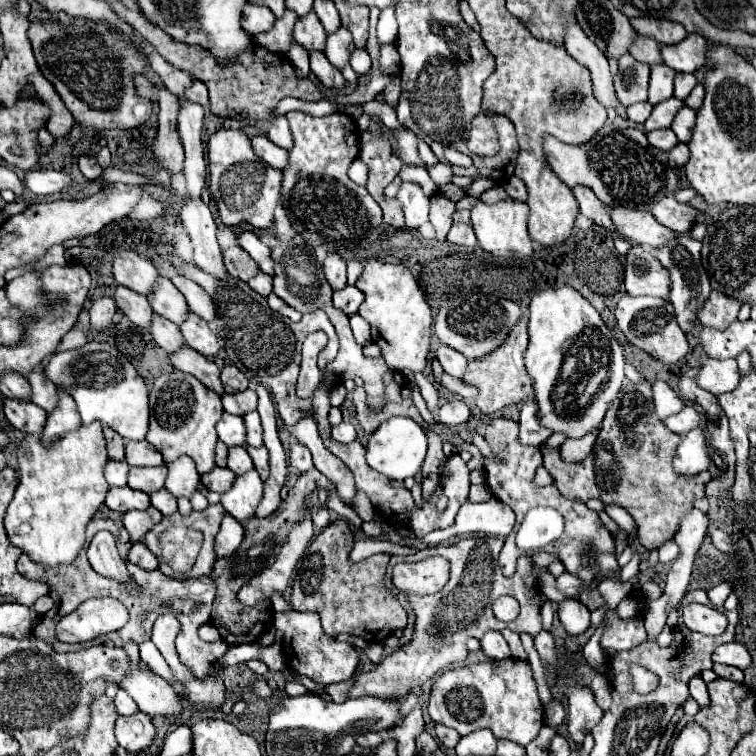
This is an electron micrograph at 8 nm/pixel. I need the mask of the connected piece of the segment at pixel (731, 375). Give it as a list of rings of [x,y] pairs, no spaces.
[[[706,358],[702,368],[700,368],[700,374],[696,378],[696,382],[712,392],[712,394],[724,394],[724,392],[730,392],[738,386],[740,382],[740,372],[738,372],[738,366],[736,366],[736,360],[714,360],[714,358]]]

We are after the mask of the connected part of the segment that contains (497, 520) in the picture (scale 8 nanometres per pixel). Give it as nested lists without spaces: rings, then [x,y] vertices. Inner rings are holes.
[[[490,498],[488,502],[482,504],[462,504],[456,518],[454,526],[440,530],[442,540],[448,540],[452,536],[462,536],[470,532],[482,532],[488,536],[508,536],[514,528],[514,512],[510,510],[508,516],[508,506],[502,504],[498,498]],[[510,522],[510,528],[504,528],[504,524]]]

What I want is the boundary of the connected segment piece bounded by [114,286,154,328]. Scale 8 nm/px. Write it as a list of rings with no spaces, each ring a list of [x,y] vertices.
[[[118,286],[116,288],[116,306],[140,328],[148,328],[150,322],[152,322],[152,306],[148,302],[146,296],[140,296],[140,294],[134,294],[134,290],[128,290],[124,286]]]

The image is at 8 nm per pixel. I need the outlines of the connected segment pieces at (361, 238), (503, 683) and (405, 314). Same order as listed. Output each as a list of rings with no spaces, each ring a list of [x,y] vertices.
[[[288,112],[286,114],[292,136],[294,136],[294,148],[290,150],[290,166],[284,172],[282,182],[282,206],[288,212],[288,218],[292,222],[292,228],[312,246],[326,246],[328,250],[354,250],[366,242],[372,242],[380,234],[382,226],[382,210],[376,204],[376,200],[368,194],[364,186],[354,184],[346,170],[352,164],[352,160],[360,152],[360,140],[358,140],[358,126],[348,114],[334,112],[328,116],[310,116],[304,112]]]
[[[506,658],[502,662],[486,660],[446,670],[432,684],[428,714],[436,724],[454,728],[460,736],[488,728],[496,738],[506,738],[520,746],[532,742],[542,728],[542,710],[530,664],[516,658]]]
[[[372,258],[364,264],[356,288],[366,296],[358,314],[370,324],[372,341],[380,346],[386,364],[392,370],[424,372],[430,352],[432,314],[412,272],[404,264],[384,264]]]

